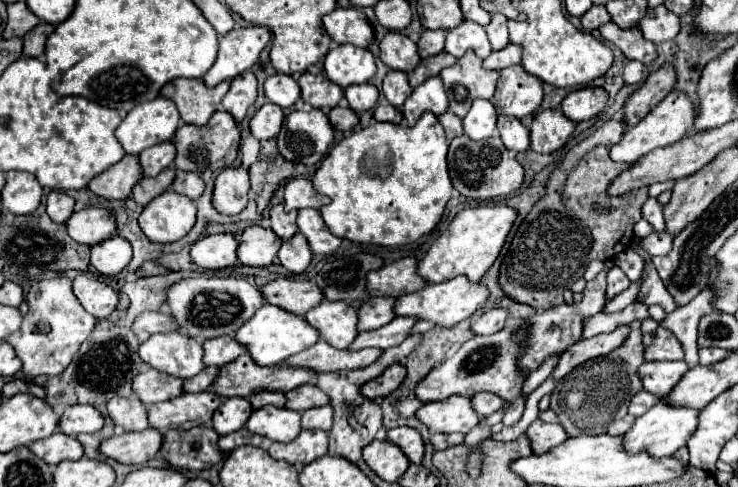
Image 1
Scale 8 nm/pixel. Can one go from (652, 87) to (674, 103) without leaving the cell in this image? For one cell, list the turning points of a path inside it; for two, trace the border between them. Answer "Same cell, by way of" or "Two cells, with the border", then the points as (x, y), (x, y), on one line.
Two cells, with the border (628, 127), (637, 125), (662, 99), (666, 98), (666, 95), (669, 95), (674, 90)

